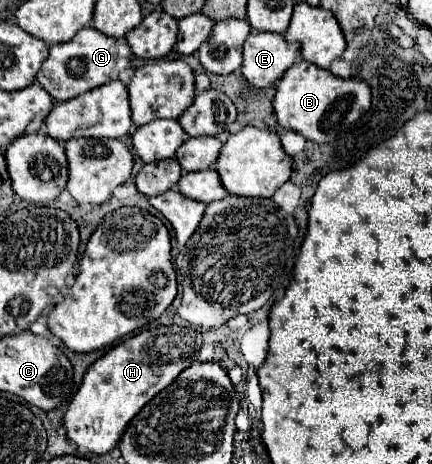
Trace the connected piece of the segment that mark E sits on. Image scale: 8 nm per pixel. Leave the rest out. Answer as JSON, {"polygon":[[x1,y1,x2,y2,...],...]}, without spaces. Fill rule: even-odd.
{"polygon":[[252,31,244,43,242,75,254,87,276,85,300,55,300,43,288,43,284,35]]}

